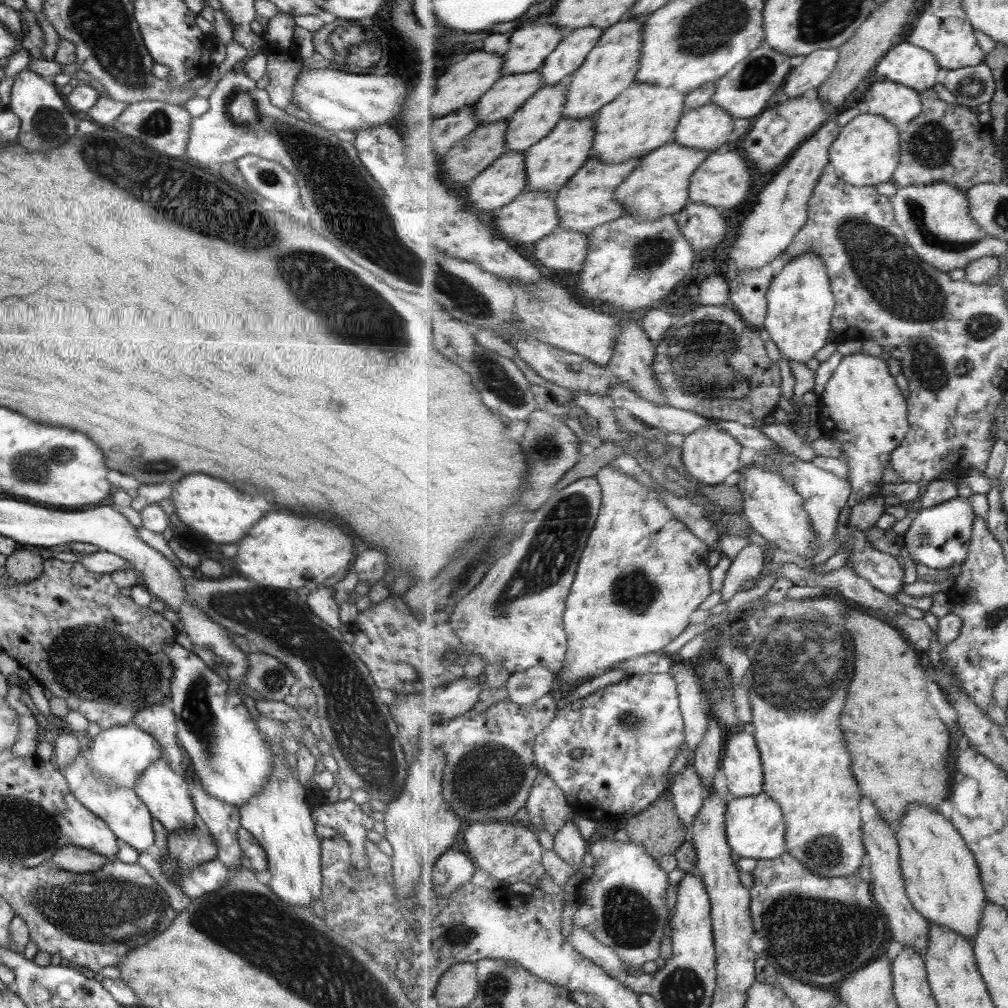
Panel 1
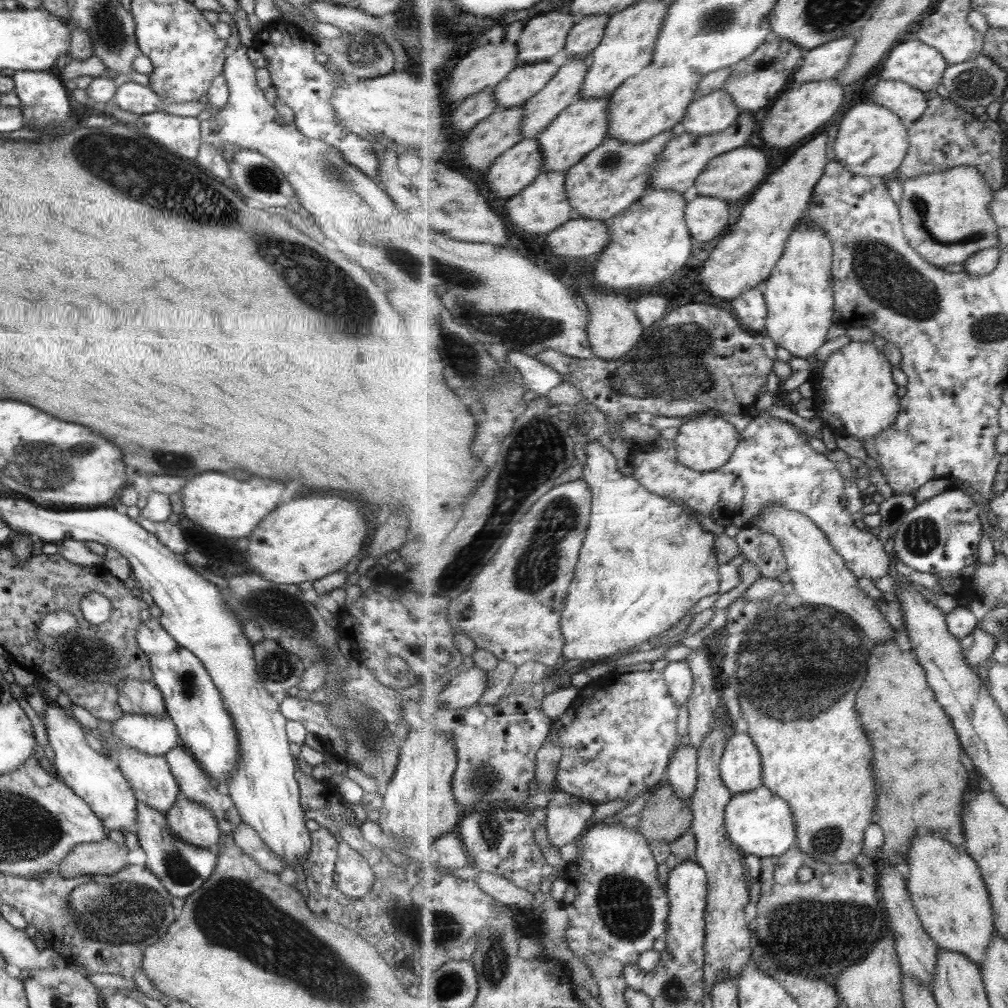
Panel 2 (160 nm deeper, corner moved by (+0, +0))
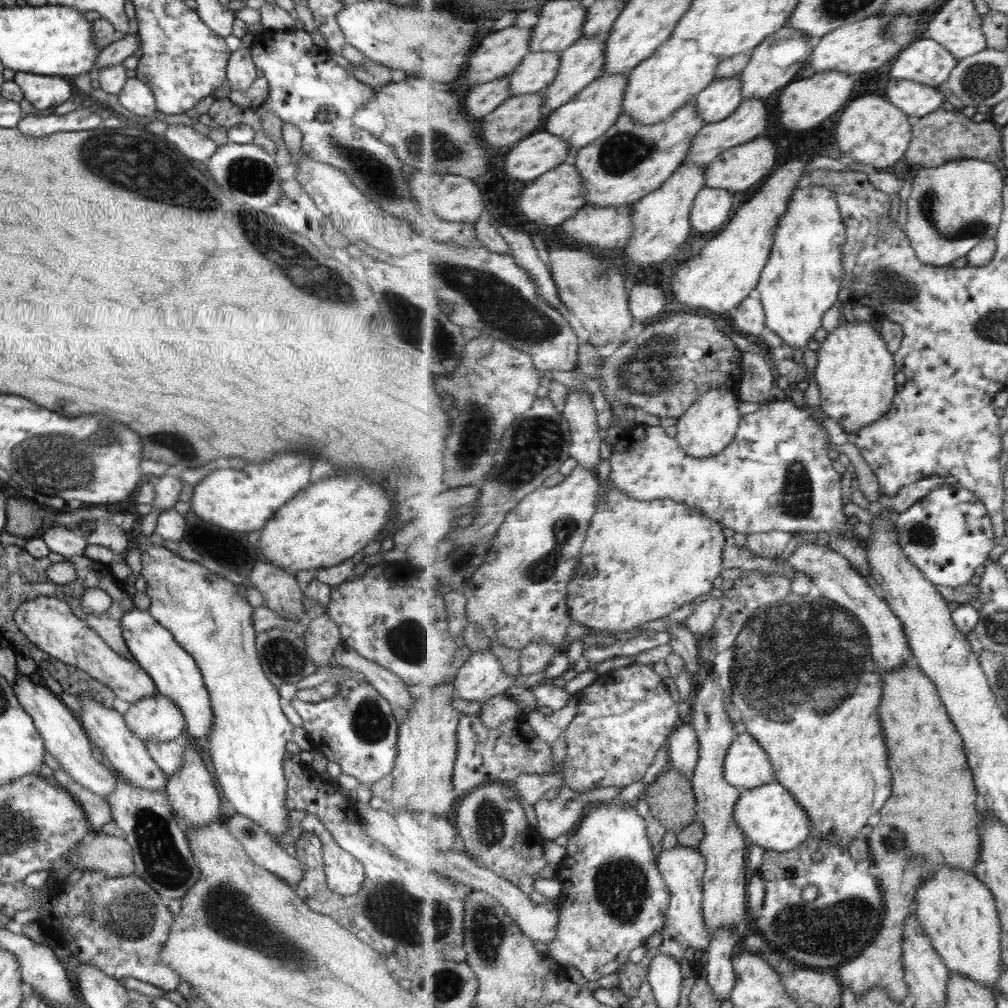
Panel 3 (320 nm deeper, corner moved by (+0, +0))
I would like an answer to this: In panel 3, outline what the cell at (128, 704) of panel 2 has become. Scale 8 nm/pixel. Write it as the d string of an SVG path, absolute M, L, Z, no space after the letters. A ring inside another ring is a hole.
M44 595L33 598L18 606L14 613L14 620L27 639L40 650L59 661L87 672L102 684L102 689L106 686L118 698L132 704L157 692L151 676L135 659L127 659L116 654L86 621L78 618L71 611L67 602Z

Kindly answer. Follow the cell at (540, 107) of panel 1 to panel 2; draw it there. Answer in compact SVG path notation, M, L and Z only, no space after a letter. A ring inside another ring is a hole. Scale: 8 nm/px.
M582 55L572 58L565 57L565 60L560 61L561 69L557 76L549 82L549 85L540 94L530 99L524 106L525 124L523 133L525 136L534 138L538 132L548 129L559 116L565 113L579 99L590 70L590 60L589 55Z

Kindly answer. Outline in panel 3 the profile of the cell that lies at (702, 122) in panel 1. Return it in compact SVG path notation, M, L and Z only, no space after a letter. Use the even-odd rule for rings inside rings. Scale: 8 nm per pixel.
M742 75L715 79L713 85L698 95L695 102L707 124L725 121L741 108L746 99L742 80Z

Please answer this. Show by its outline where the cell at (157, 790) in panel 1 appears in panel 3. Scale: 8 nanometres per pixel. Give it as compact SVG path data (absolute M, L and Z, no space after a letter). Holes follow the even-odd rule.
M86 693L79 697L81 710L77 716L87 734L88 740L94 742L102 750L105 762L117 776L132 786L148 790L164 789L168 784L168 778L148 755L146 744L128 728L124 715L122 716L116 709L100 704Z

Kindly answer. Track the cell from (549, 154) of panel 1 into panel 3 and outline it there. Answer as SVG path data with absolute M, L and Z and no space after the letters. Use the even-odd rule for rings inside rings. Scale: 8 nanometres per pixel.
M603 73L594 80L592 85L578 93L569 104L547 115L543 129L561 136L571 146L571 151L575 154L578 153L579 150L585 149L588 145L592 145L593 142L604 137L620 120L625 113L629 82L629 74Z

